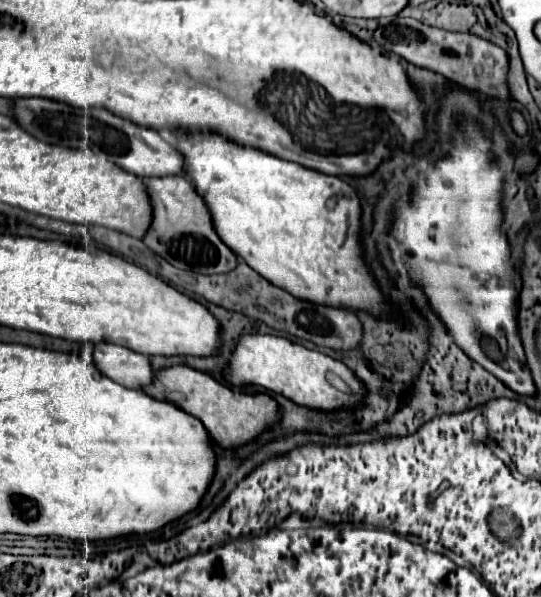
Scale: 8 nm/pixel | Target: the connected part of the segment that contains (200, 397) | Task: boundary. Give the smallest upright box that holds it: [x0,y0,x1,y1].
[149,364,279,448]

